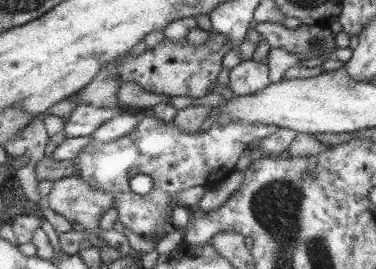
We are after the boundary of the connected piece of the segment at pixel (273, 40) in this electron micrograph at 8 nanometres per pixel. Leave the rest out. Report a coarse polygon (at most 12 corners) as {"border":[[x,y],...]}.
{"border":[[255,23],[270,48],[297,58],[335,55],[329,28]]}

